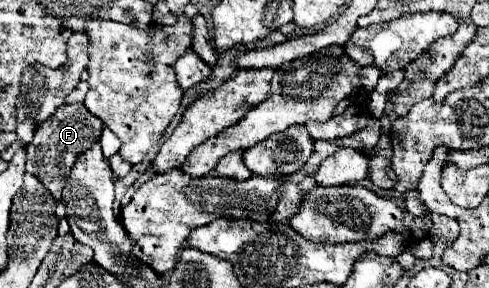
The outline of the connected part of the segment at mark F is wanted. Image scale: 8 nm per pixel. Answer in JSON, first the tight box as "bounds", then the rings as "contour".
{"bounds":[26,103,104,201],"contour":[[[82,103],[58,107],[58,113],[54,113],[54,119],[50,119],[50,123],[42,123],[42,127],[38,127],[38,131],[34,133],[34,143],[26,147],[26,153],[28,153],[26,171],[38,177],[38,181],[44,183],[44,187],[52,193],[52,197],[60,201],[62,187],[68,181],[76,159],[100,139],[102,129],[104,129],[102,121],[90,115],[90,111],[86,111]]]}

